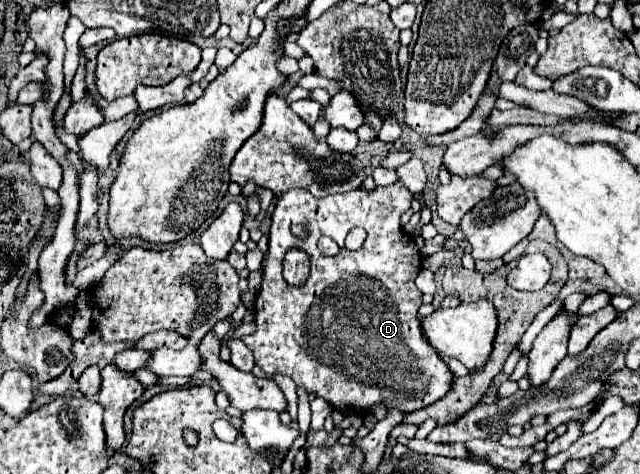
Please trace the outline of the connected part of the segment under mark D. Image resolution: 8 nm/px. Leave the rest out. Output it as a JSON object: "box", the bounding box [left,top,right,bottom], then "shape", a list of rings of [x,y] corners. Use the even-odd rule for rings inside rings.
{"box":[243,183,453,413],"shape":[[[395,183],[395,185],[389,185],[389,187],[377,187],[375,191],[367,193],[363,189],[357,189],[357,191],[347,191],[347,193],[337,193],[337,195],[329,195],[325,199],[313,199],[313,195],[307,195],[309,191],[287,191],[287,193],[281,193],[277,203],[275,203],[275,209],[271,213],[271,229],[269,229],[269,249],[263,257],[263,263],[261,263],[261,275],[263,275],[263,281],[261,281],[261,289],[259,289],[259,295],[255,299],[255,323],[257,323],[257,331],[253,335],[247,335],[243,337],[243,343],[253,351],[255,355],[255,363],[265,371],[265,373],[283,373],[283,375],[289,375],[299,387],[305,387],[307,393],[315,391],[317,397],[323,397],[325,401],[329,401],[333,407],[339,407],[339,405],[347,405],[351,407],[355,413],[367,413],[373,409],[375,403],[383,403],[385,407],[401,407],[401,411],[405,413],[411,413],[411,411],[417,411],[421,407],[427,407],[429,403],[435,403],[437,399],[441,399],[441,395],[445,395],[445,391],[449,391],[451,383],[453,383],[453,375],[447,367],[447,363],[437,355],[437,351],[433,351],[433,347],[427,343],[425,335],[423,335],[423,327],[421,327],[421,319],[417,315],[417,309],[421,307],[421,291],[415,287],[415,277],[421,269],[421,251],[419,247],[415,245],[413,237],[409,237],[401,225],[399,225],[399,219],[401,215],[411,207],[411,201],[413,201],[413,195],[407,187],[403,187],[403,183]],[[293,223],[303,223],[307,229],[309,229],[309,237],[307,239],[297,239],[293,233],[291,233],[291,225]],[[355,227],[363,227],[367,231],[367,239],[363,243],[361,249],[357,251],[349,251],[345,249],[345,237],[351,229]],[[319,237],[331,237],[335,243],[339,243],[339,247],[343,249],[339,255],[335,257],[325,257],[319,253],[317,249],[317,241]],[[289,249],[301,249],[309,255],[311,259],[311,271],[309,271],[309,277],[303,285],[299,287],[291,287],[285,279],[283,279],[283,257]]]}

